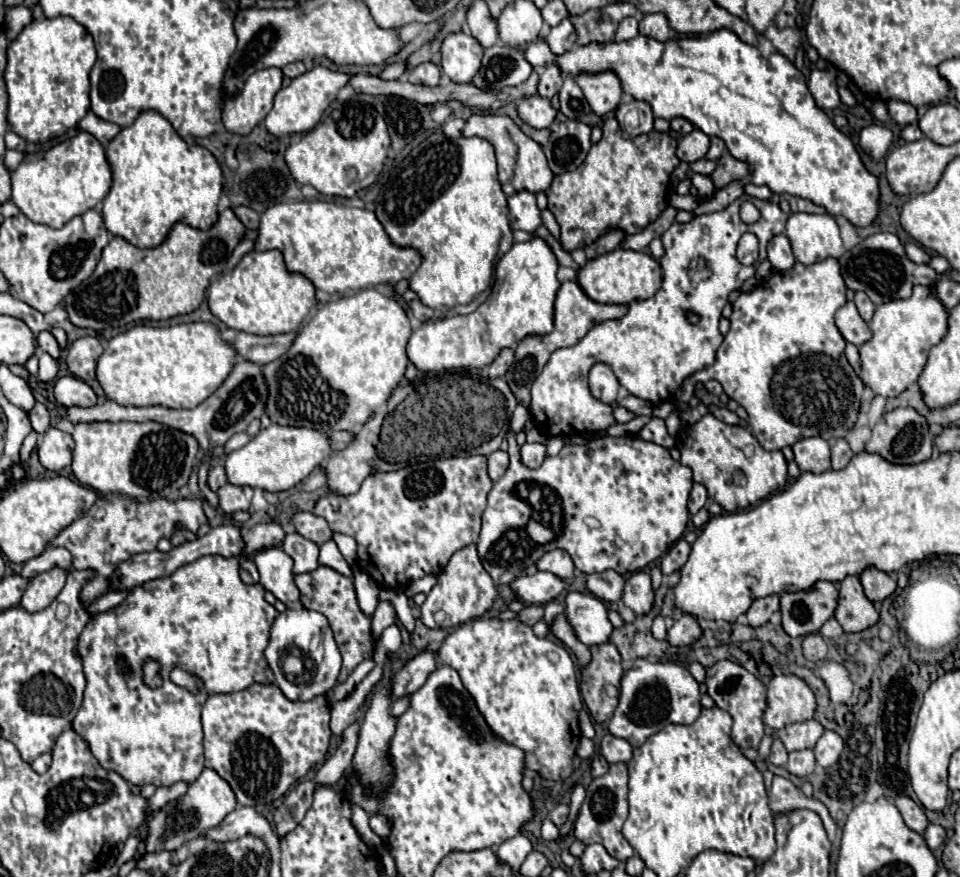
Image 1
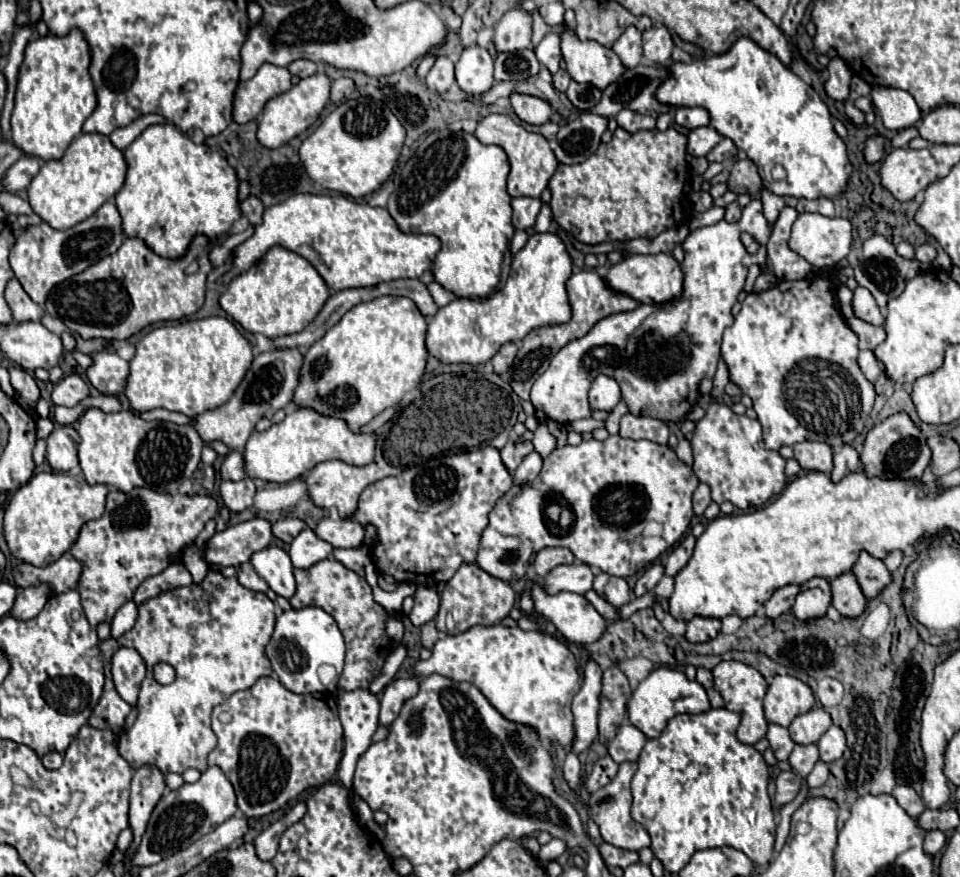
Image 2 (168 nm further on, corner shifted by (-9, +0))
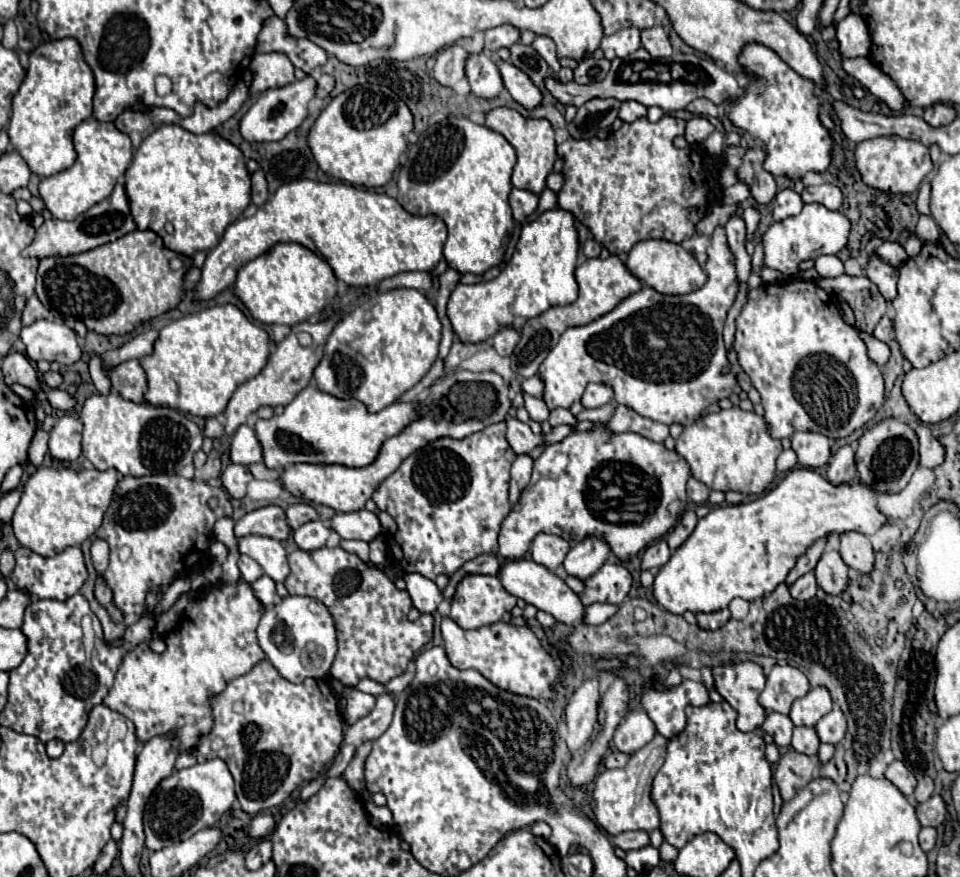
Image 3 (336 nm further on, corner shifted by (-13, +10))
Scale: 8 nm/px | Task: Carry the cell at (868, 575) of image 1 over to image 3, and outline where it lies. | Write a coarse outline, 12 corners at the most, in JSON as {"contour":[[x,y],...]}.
{"contour":[[841,533],[839,553],[859,573],[873,569],[873,547],[863,533]]}

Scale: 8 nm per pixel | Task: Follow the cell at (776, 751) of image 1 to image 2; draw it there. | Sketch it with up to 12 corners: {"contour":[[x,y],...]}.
{"contour":[[769,725],[767,739],[775,757],[787,761],[795,743],[781,725]]}

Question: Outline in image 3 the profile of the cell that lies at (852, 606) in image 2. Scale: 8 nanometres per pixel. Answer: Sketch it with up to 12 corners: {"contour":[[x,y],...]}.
{"contour":[[825,551],[813,573],[831,595],[845,591],[849,567],[837,551]]}

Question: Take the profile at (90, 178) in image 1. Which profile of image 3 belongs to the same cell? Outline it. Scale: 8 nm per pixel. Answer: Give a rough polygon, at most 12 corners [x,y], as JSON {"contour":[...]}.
{"contour":[[97,119],[77,125],[73,167],[39,183],[65,221],[109,197],[131,139]]}

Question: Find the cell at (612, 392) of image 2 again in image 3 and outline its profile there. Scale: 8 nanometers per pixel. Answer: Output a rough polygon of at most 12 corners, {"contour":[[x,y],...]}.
{"contour":[[589,383],[581,397],[585,409],[603,407],[613,399],[607,385]]}

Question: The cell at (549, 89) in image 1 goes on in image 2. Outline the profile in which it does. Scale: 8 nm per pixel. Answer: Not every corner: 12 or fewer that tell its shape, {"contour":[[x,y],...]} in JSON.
{"contour":[[565,69],[553,75],[553,87],[561,93],[567,91],[569,73]]}

